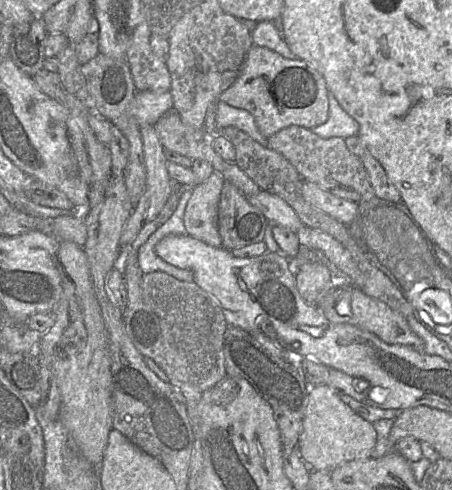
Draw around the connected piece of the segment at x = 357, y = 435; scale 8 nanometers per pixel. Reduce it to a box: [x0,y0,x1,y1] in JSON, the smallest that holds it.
[298,384,376,472]

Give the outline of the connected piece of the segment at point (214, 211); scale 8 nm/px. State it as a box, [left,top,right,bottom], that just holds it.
[183,173,224,248]

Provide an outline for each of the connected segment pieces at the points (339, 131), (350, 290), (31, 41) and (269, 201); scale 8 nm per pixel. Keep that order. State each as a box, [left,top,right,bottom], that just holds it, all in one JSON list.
[[312,93,358,139],[319,284,424,352],[8,17,46,78],[247,191,304,232]]

